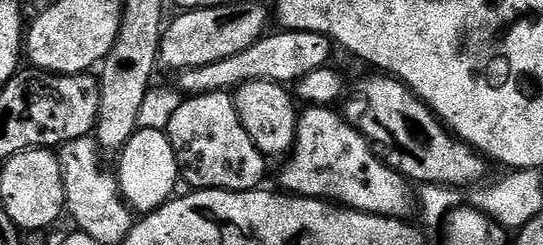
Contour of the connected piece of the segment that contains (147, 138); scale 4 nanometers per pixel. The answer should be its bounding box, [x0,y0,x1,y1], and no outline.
[115,126,179,213]

